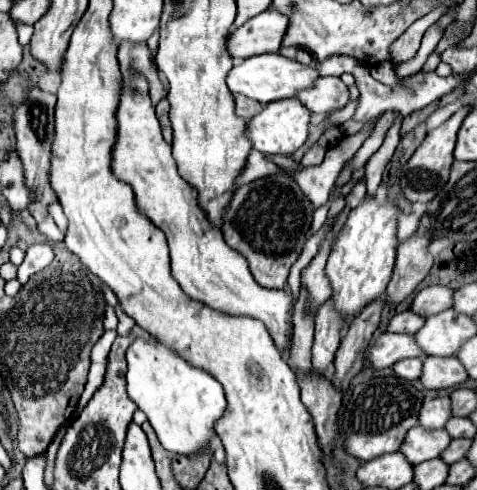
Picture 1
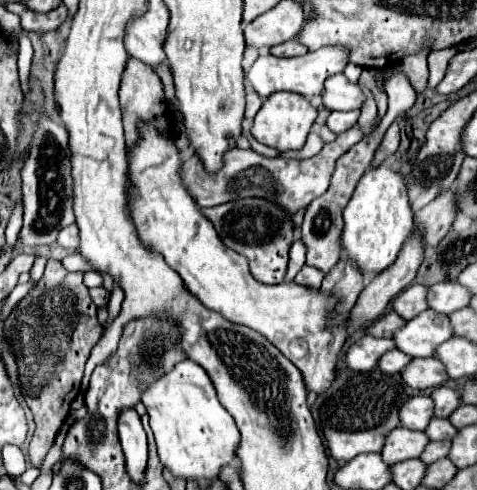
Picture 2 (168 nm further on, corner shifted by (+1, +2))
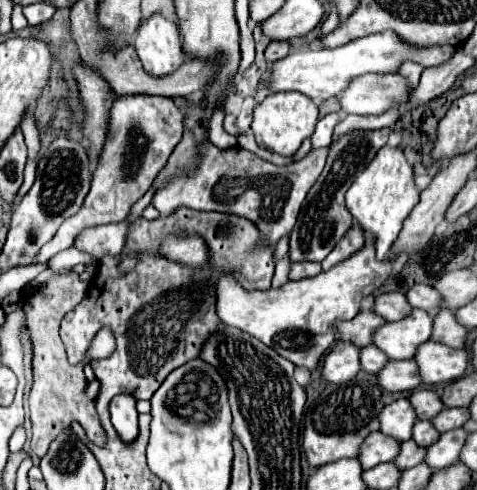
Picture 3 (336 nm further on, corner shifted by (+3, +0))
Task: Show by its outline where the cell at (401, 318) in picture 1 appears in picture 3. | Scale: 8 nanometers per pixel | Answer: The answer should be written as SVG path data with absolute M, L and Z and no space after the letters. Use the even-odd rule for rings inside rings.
M357 313L351 321L339 321L339 339L341 341L353 341L357 347L373 345L373 333L385 323L383 317L375 313Z

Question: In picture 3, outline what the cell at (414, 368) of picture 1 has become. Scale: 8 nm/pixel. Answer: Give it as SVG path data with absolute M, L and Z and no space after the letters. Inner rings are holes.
M375 345L361 349L361 367L367 373L377 375L387 363L389 363L389 357L385 357L385 353L381 353L381 349L375 349Z

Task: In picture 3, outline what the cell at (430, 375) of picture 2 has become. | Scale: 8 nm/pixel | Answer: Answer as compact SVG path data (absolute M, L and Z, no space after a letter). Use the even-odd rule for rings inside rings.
M389 361L385 369L381 369L379 385L387 391L415 391L421 385L421 377L417 371L417 363L409 361Z

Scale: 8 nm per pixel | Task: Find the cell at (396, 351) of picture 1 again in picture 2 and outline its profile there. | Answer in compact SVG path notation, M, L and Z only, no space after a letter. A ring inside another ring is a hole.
M363 335L361 339L353 341L347 349L347 355L345 355L345 363L351 371L371 371L379 357L393 349L393 341L391 339L377 339L377 337L369 337L369 335Z

